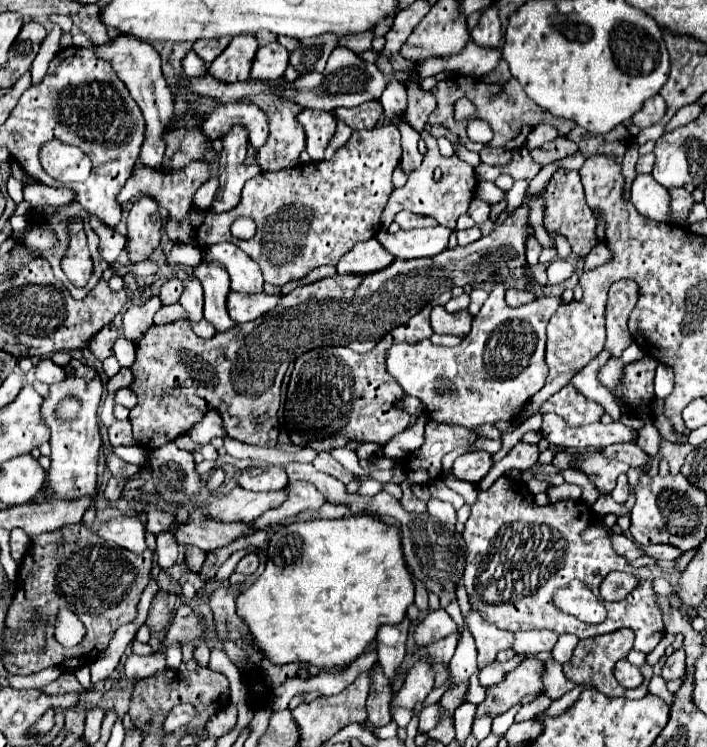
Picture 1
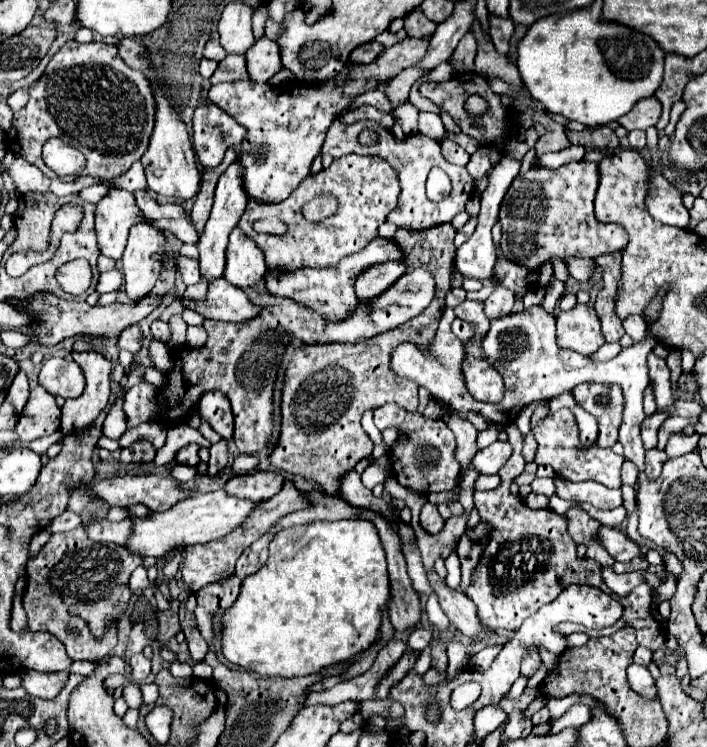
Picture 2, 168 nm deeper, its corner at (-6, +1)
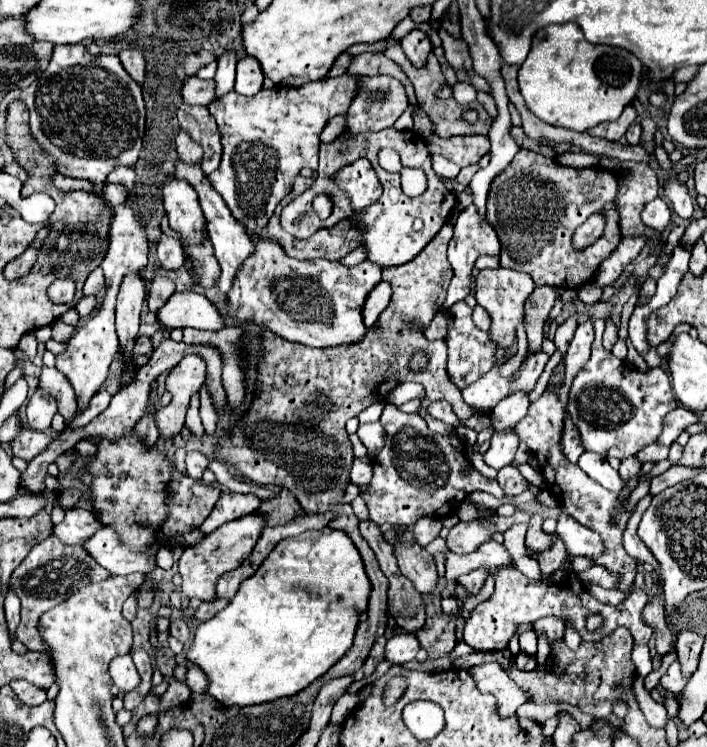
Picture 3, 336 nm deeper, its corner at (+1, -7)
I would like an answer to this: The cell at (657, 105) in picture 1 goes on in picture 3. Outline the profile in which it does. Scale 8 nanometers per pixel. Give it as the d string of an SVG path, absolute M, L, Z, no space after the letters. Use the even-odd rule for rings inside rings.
M633 106L625 108L625 112L613 120L613 122L605 122L605 124L599 124L591 130L587 130L587 134L591 136L599 136L599 138L607 138L607 140L621 140L627 132L627 128L637 120L637 110Z

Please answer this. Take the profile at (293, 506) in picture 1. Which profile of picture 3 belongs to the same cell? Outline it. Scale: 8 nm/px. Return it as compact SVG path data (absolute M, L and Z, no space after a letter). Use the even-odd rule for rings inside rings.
M253 512L243 518L233 520L229 524L223 524L215 532L207 534L207 538L201 540L201 544L197 544L197 548L185 548L185 552L179 560L179 574L183 578L183 584L181 584L183 596L199 598L199 600L215 600L217 598L217 594L215 594L217 580L225 572L235 570L251 554L253 546L257 544L257 540L261 538L265 528L267 528L267 518L259 512Z

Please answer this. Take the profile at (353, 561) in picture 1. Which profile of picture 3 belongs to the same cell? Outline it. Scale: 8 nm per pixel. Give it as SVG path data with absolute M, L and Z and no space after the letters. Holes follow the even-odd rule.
M325 530L313 540L307 558L298 558L286 550L288 539L270 552L259 570L245 580L227 608L195 628L195 638L187 658L209 676L207 694L225 706L249 706L291 696L323 676L353 646L361 612L367 610L371 580L365 574L363 560L353 540L343 530Z

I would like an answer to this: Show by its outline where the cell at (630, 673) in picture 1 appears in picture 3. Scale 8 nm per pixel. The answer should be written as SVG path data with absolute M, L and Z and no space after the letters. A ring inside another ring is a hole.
M637 676L633 680L633 694L635 694L635 698L639 702L639 708L645 714L647 722L651 726L655 726L655 728L665 728L665 724L667 724L667 710L665 710L665 706L661 702L655 702L651 698L649 690L645 690L645 686L643 686L643 678L641 676Z

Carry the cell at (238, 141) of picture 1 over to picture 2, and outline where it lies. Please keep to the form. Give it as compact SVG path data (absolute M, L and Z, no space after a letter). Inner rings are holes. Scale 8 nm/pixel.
M234 162L232 166L228 166L228 170L222 174L222 178L218 180L216 186L216 196L214 196L214 206L210 212L210 218L206 222L206 230L200 238L198 250L200 250L200 272L202 276L212 282L222 278L224 274L224 264L226 264L226 246L228 246L228 234L232 232L232 228L238 224L240 216L244 214L244 208L248 204L248 196L244 194L242 188L242 168Z

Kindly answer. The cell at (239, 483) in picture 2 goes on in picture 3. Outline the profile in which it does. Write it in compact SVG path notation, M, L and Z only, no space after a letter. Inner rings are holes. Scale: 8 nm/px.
M223 492L221 498L217 500L217 504L213 506L211 514L207 516L207 520L201 524L201 530L205 534L217 530L219 526L237 520L241 516L247 516L251 512L255 512L261 506L261 498L255 494L237 494L237 492Z

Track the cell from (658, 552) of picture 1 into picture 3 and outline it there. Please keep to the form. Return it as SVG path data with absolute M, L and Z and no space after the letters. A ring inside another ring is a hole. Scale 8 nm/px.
M561 514L559 522L557 522L557 534L565 542L565 548L571 556L595 558L605 552L605 544L601 540L601 536L597 536L597 532L593 532L591 528L577 524L577 520L573 520L567 514Z

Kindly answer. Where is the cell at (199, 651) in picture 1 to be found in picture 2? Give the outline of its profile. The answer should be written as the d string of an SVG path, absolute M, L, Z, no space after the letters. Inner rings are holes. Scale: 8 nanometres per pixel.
M196 626L186 628L184 634L186 634L186 642L188 642L188 648L190 648L192 658L194 658L196 662L204 660L206 652L208 652L208 646L206 646L206 640L202 638L202 634L198 632L198 628L196 628Z

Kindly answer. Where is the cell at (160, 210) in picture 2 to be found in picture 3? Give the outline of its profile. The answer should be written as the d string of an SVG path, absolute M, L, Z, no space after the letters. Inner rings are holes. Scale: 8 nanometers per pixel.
M115 168L109 178L108 183L123 184L127 188L127 200L126 204L131 204L131 196L133 194L133 188L135 185L135 172L131 168Z

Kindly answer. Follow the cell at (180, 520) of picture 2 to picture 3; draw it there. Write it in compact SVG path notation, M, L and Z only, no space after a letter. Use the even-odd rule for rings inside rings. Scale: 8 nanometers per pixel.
M103 526L93 538L89 538L85 544L83 544L83 548L97 560L97 564L101 564L103 568L107 568L111 574L133 574L133 572L143 572L143 574L149 574L149 572L153 572L155 568L157 568L157 552L161 550L161 548L169 548L169 550L173 550L173 548L177 548L177 546L181 546L181 548L187 548L187 546L195 546L195 544L199 544L201 540L205 538L205 534L201 532L201 528L199 526L193 526L189 532L185 532L185 534L177 534L177 536L163 536L163 538L155 538L145 550L141 550L141 552L133 552L123 540L121 540L121 536L119 536L119 532L117 530L113 530L113 528L109 528L109 526Z

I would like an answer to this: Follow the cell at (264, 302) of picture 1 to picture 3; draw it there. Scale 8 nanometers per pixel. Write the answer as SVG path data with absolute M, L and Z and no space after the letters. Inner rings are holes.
M175 292L167 304L157 312L159 322L165 328L199 328L199 330L221 330L225 328L221 312L215 304L197 292Z

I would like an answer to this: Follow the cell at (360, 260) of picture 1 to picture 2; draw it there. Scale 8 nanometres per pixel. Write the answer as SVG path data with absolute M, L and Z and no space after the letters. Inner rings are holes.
M402 260L376 264L374 268L364 270L356 280L358 298L362 302L374 300L376 296L380 296L380 292L384 292L384 288L390 288L404 272L406 272L406 264Z

